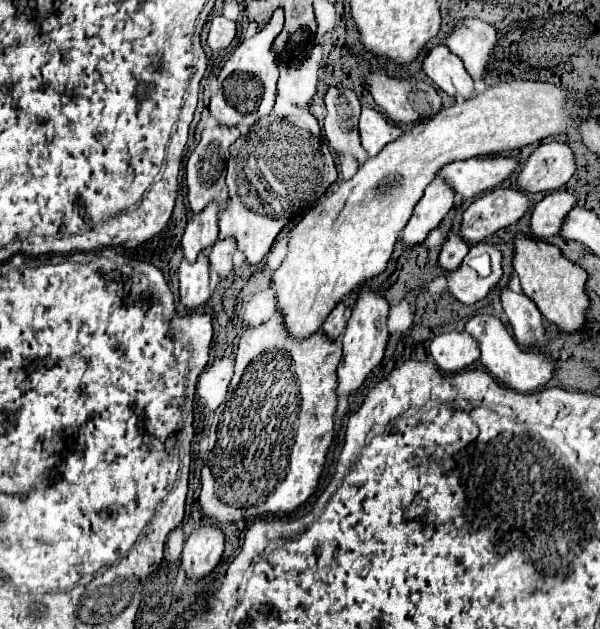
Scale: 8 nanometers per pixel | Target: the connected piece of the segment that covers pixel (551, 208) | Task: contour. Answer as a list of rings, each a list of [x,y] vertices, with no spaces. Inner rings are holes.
[[[568,191],[548,193],[542,201],[538,201],[534,205],[532,221],[530,221],[532,235],[536,235],[540,239],[558,235],[566,215],[576,207],[576,203],[578,203],[578,199],[574,193],[568,193]]]

